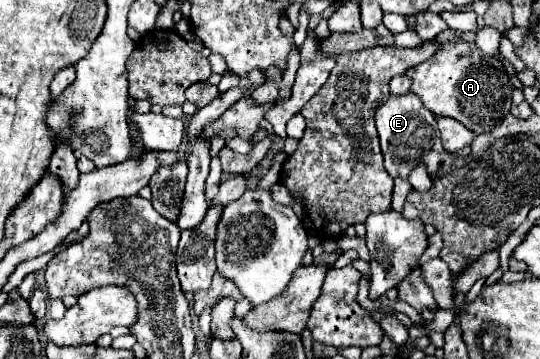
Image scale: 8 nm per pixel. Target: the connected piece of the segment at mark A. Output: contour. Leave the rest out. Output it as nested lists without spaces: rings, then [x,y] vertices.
[[[472,42],[444,44],[432,60],[426,60],[406,72],[412,78],[412,92],[436,116],[448,116],[462,122],[474,134],[490,132],[498,126],[512,106],[512,84],[496,58],[486,56]]]

